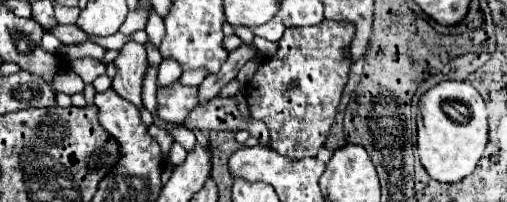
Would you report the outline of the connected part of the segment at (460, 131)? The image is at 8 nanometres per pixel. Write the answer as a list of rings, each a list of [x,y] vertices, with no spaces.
[[[440,82],[420,98],[418,156],[426,172],[438,182],[458,182],[468,176],[484,154],[488,142],[486,106],[470,82]]]

